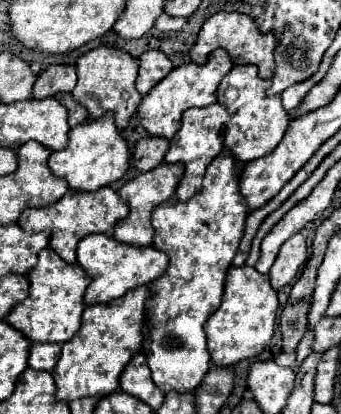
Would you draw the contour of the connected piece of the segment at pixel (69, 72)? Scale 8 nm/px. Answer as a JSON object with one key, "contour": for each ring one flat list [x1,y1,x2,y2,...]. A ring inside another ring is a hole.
{"contour":[[51,65,37,77,33,87,33,97,45,99,45,97,55,97,57,93,71,93,75,83,77,83,75,67]]}

